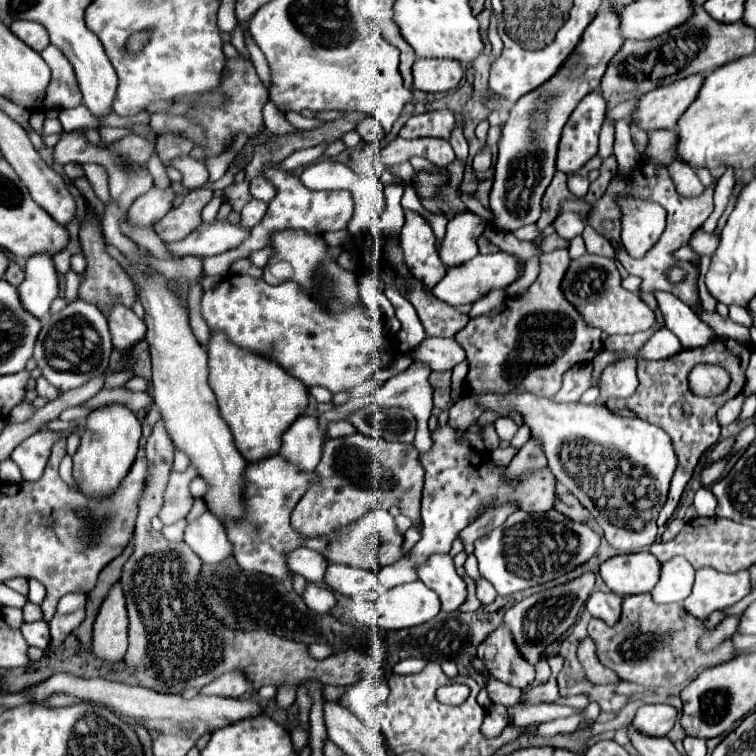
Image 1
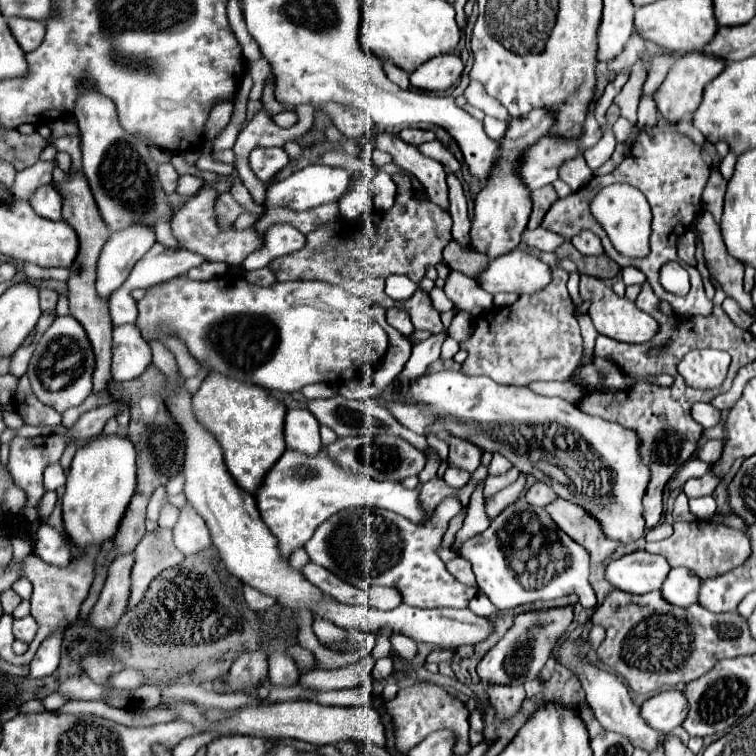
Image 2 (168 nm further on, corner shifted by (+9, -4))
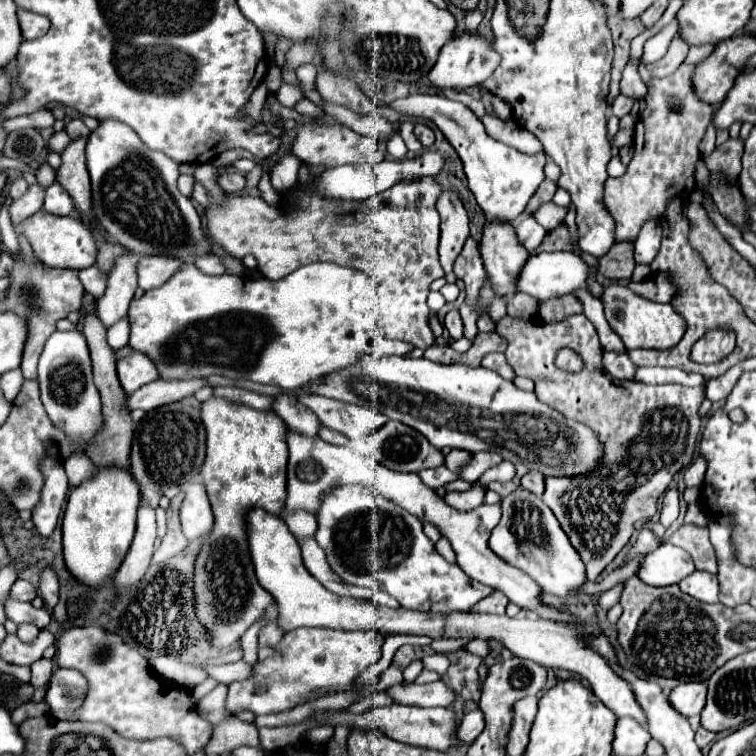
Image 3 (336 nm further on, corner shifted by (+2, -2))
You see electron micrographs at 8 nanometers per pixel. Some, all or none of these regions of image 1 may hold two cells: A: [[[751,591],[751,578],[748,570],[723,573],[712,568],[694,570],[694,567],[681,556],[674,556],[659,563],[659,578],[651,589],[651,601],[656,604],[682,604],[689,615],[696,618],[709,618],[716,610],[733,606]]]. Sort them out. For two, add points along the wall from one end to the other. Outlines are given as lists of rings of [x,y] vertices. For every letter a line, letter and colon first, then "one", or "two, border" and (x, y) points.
A: two, border (695, 570), (691, 590), (681, 603)

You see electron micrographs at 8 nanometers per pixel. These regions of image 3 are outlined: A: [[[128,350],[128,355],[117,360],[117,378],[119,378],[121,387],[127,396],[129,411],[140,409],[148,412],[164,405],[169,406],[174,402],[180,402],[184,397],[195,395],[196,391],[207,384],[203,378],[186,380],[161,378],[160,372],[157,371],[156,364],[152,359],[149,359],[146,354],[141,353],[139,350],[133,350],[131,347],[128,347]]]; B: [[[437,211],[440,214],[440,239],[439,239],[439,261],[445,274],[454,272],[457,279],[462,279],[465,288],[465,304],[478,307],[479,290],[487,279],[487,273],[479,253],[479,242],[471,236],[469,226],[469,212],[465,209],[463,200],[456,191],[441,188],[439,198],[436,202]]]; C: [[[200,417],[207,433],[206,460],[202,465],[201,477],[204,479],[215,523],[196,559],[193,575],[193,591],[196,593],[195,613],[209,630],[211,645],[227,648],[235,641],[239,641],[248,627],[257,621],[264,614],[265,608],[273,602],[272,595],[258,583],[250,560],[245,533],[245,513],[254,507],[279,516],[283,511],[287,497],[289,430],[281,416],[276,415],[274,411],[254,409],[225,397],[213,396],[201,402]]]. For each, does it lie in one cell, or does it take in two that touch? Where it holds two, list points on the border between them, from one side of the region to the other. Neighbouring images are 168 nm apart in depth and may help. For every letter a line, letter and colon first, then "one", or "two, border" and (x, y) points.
A: two, border (160, 378), (158, 377), (147, 382), (127, 396)
B: two, border (470, 236), (463, 243), (461, 250), (455, 258), (452, 266), (453, 271)
C: one

